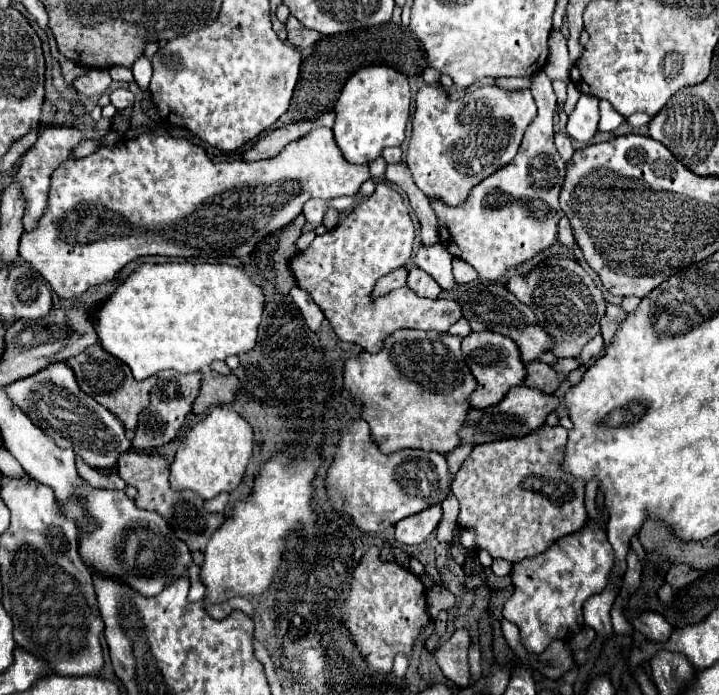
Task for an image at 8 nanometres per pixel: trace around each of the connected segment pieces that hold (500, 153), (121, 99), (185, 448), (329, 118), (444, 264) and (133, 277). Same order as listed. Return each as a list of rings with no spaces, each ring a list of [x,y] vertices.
[[[425,85],[419,89],[415,97],[415,115],[413,115],[413,131],[407,147],[407,167],[413,173],[415,185],[433,201],[441,199],[449,207],[461,205],[469,191],[479,185],[485,177],[493,175],[501,167],[509,165],[517,155],[519,143],[527,125],[535,119],[537,107],[529,89],[505,91],[497,85],[479,87],[475,91],[465,93],[461,99],[449,99],[447,91],[439,85]]]
[[[119,87],[119,89],[115,89],[115,91],[111,91],[111,103],[115,105],[115,109],[117,111],[123,111],[123,109],[127,109],[127,107],[131,107],[133,105],[133,101],[135,101],[135,97],[133,97],[133,93],[129,91],[129,89],[125,89],[125,87]]]
[[[229,405],[211,407],[209,415],[199,421],[181,441],[175,461],[171,463],[171,485],[179,489],[197,491],[203,499],[213,499],[221,491],[233,491],[251,459],[253,451],[253,429],[251,425],[235,413]]]
[[[325,113],[325,115],[321,115],[313,121],[297,121],[297,123],[291,123],[287,127],[281,127],[281,129],[275,129],[271,133],[267,133],[249,151],[243,153],[243,161],[271,159],[271,157],[279,155],[285,145],[289,145],[291,141],[297,141],[299,137],[307,135],[313,127],[319,127],[319,125],[331,127],[333,125],[333,113]]]
[[[439,243],[435,247],[421,247],[415,255],[415,263],[427,271],[443,291],[455,289],[455,279],[451,273],[451,253]]]
[[[145,263],[131,273],[123,285],[103,303],[97,313],[95,329],[105,351],[127,363],[137,381],[163,369],[193,373],[209,367],[217,359],[249,353],[255,347],[265,295],[243,269],[225,263]]]

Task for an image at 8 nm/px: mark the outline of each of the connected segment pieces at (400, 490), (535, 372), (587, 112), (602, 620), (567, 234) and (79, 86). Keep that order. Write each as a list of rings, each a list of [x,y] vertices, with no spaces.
[[[359,419],[341,433],[335,461],[327,471],[325,483],[329,499],[337,511],[351,515],[355,525],[363,531],[383,531],[409,515],[443,503],[449,495],[451,473],[447,459],[433,451],[407,449],[389,455],[381,453],[371,439],[369,425]]]
[[[531,363],[527,365],[527,379],[525,385],[535,389],[539,387],[543,393],[553,393],[559,389],[561,383],[567,383],[567,373],[555,371],[551,365],[545,363]]]
[[[581,95],[575,111],[569,115],[567,133],[569,137],[587,143],[597,133],[599,123],[599,101],[589,95]]]
[[[605,589],[603,593],[591,597],[585,607],[583,607],[583,617],[589,627],[597,631],[599,637],[609,637],[613,633],[611,629],[611,619],[609,619],[609,609],[613,603],[613,591]]]
[[[563,217],[563,219],[559,221],[559,235],[557,235],[557,239],[559,239],[559,243],[561,243],[563,247],[569,247],[569,249],[575,247],[575,237],[573,237],[573,233],[571,233],[571,225],[569,225],[569,219],[567,219],[567,217]]]
[[[91,69],[73,81],[73,89],[87,97],[107,93],[109,85],[111,85],[111,75],[107,69]]]

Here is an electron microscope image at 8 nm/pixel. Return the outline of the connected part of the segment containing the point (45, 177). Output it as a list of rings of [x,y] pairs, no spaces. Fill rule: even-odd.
[[[47,127],[37,143],[23,155],[23,163],[21,167],[15,171],[15,175],[9,179],[9,181],[17,181],[21,183],[23,187],[23,193],[25,193],[25,215],[23,215],[23,225],[25,225],[25,231],[33,231],[39,223],[39,219],[43,217],[45,213],[45,207],[47,207],[47,193],[49,193],[49,181],[51,181],[51,173],[63,163],[69,159],[71,151],[75,149],[75,145],[81,141],[81,131],[79,129],[73,129],[73,127]]]

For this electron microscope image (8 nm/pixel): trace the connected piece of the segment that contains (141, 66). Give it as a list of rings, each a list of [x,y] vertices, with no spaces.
[[[139,57],[139,59],[133,63],[131,71],[133,71],[133,79],[135,79],[135,83],[137,83],[139,87],[147,89],[147,87],[149,87],[149,81],[151,81],[151,73],[153,73],[153,69],[151,69],[151,61],[149,61],[147,57]]]

